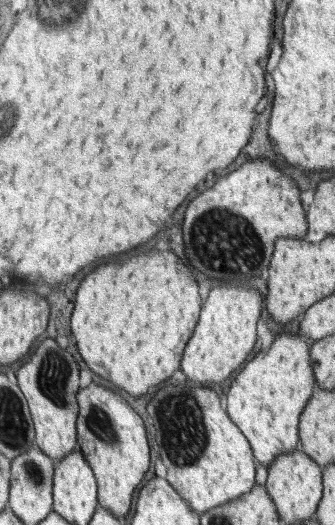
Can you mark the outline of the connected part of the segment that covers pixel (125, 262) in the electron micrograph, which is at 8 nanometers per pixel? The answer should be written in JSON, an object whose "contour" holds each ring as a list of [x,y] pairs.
{"contour":[[[149,250],[141,254],[141,258],[139,254],[123,254],[117,264],[107,262],[91,270],[77,288],[71,328],[77,338],[77,348],[88,367],[95,374],[111,380],[115,386],[125,388],[129,394],[139,396],[149,392],[149,386],[157,386],[171,378],[179,360],[182,360],[183,348],[193,335],[200,312],[201,294],[193,272],[171,250]]]}

